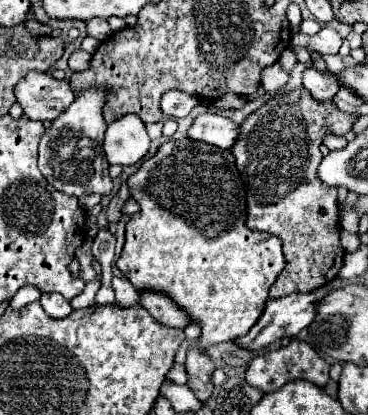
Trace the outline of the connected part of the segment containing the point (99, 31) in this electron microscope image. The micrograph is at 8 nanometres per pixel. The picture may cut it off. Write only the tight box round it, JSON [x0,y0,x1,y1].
[87,18,109,42]

